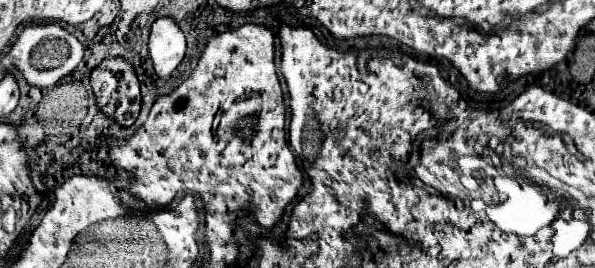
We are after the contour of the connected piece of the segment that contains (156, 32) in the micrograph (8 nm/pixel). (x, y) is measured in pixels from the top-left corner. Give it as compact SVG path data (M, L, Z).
M159 18L151 26L149 56L159 78L169 78L185 56L185 36L171 18Z

